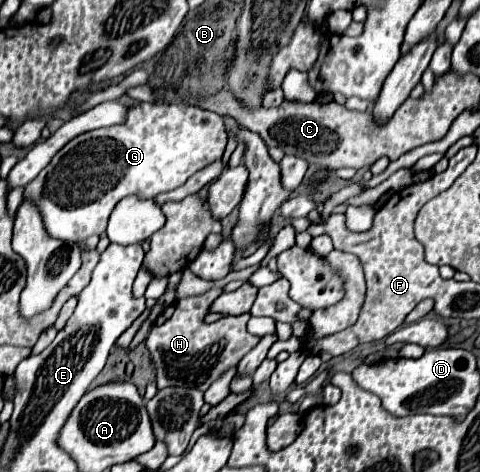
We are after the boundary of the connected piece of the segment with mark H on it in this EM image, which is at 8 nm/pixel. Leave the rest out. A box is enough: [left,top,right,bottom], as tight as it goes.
[147,288,259,390]

